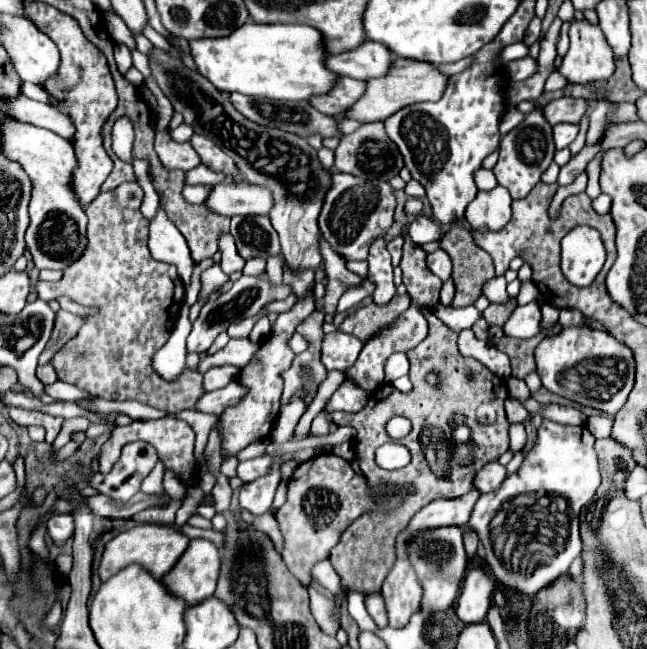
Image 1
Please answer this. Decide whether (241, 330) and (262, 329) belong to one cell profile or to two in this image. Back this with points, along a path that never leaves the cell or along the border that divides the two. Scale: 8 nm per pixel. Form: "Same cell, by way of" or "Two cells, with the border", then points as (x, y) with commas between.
Two cells, with the border (248, 338), (250, 332), (253, 330), (254, 324), (257, 323), (258, 318), (260, 316)

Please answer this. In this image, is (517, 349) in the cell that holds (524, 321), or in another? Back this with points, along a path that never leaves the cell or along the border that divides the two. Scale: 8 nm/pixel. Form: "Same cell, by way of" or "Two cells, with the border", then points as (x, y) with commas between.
Two cells, with the border (505, 337), (514, 337), (515, 339), (528, 339), (533, 338), (534, 336), (536, 336), (536, 334), (539, 333), (543, 333), (544, 336)

